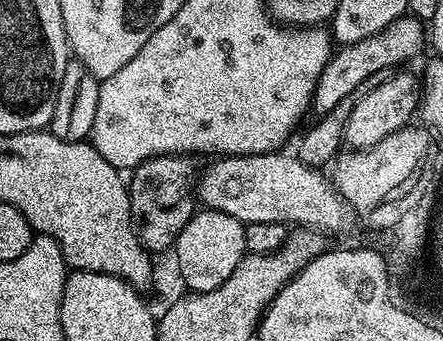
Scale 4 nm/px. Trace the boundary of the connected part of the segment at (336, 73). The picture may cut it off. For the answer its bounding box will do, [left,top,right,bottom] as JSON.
[311,16,427,116]

